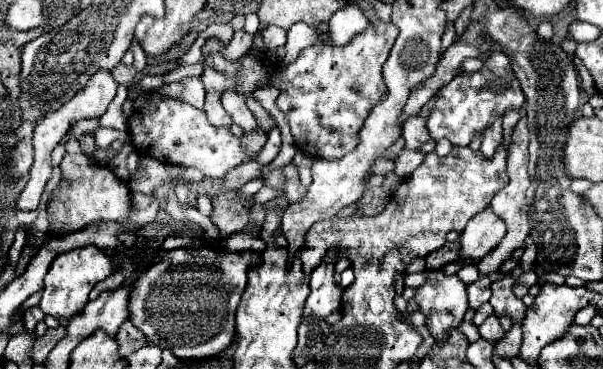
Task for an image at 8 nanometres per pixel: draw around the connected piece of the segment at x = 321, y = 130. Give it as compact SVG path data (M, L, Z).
M377 20L369 24L361 34L357 34L347 46L331 46L323 36L313 46L303 48L295 62L285 68L279 64L269 64L267 58L247 54L239 60L237 74L228 78L217 68L207 66L201 74L205 86L205 112L213 126L230 127L230 115L221 106L221 95L226 90L236 90L244 97L264 86L279 88L277 108L287 116L291 134L297 148L311 158L343 158L357 146L359 130L369 116L369 110L385 98L385 82L381 68L389 58L391 46L397 36L397 26L393 22Z

